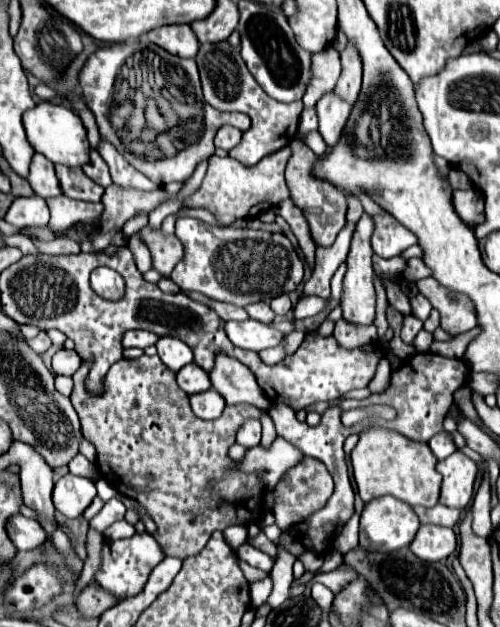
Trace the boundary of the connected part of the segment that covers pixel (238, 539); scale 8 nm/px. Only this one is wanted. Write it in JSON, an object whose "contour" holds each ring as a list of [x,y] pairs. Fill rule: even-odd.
{"contour":[[[231,525],[231,527],[227,527],[227,529],[223,531],[223,535],[225,535],[225,541],[227,541],[231,547],[235,547],[235,551],[237,551],[237,547],[241,547],[241,545],[247,541],[247,527]]]}

